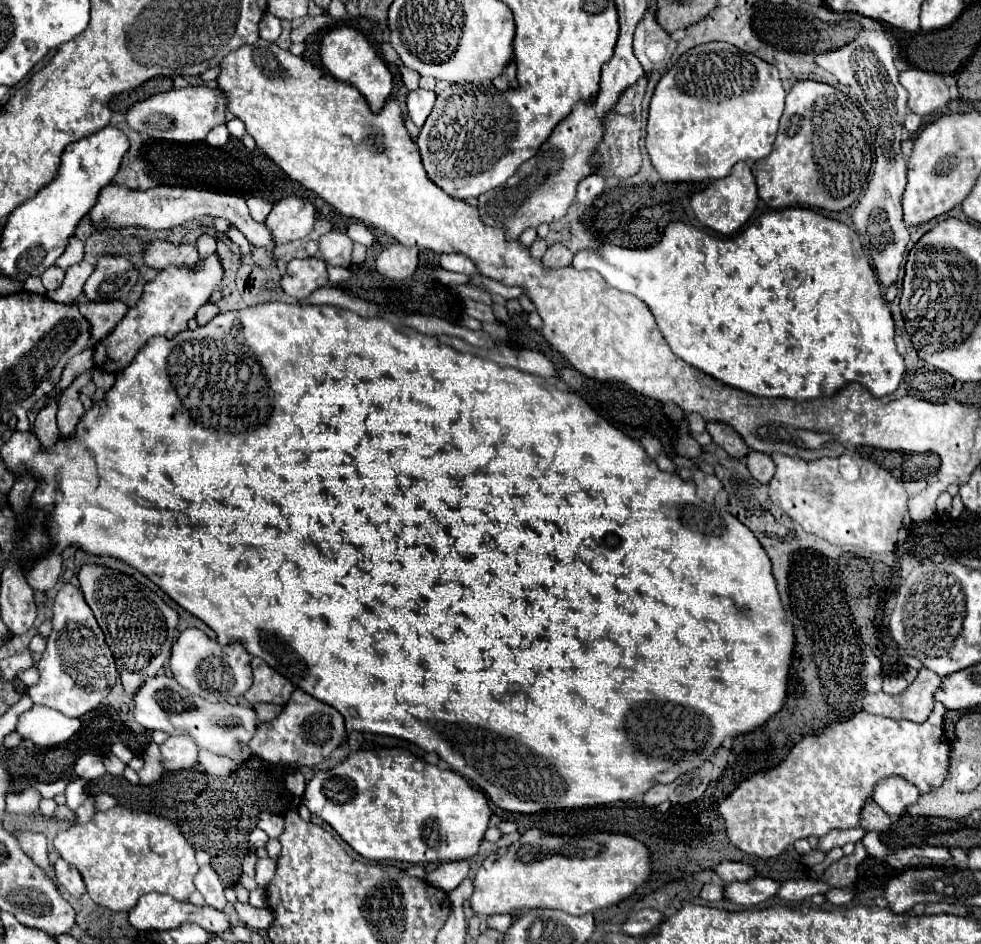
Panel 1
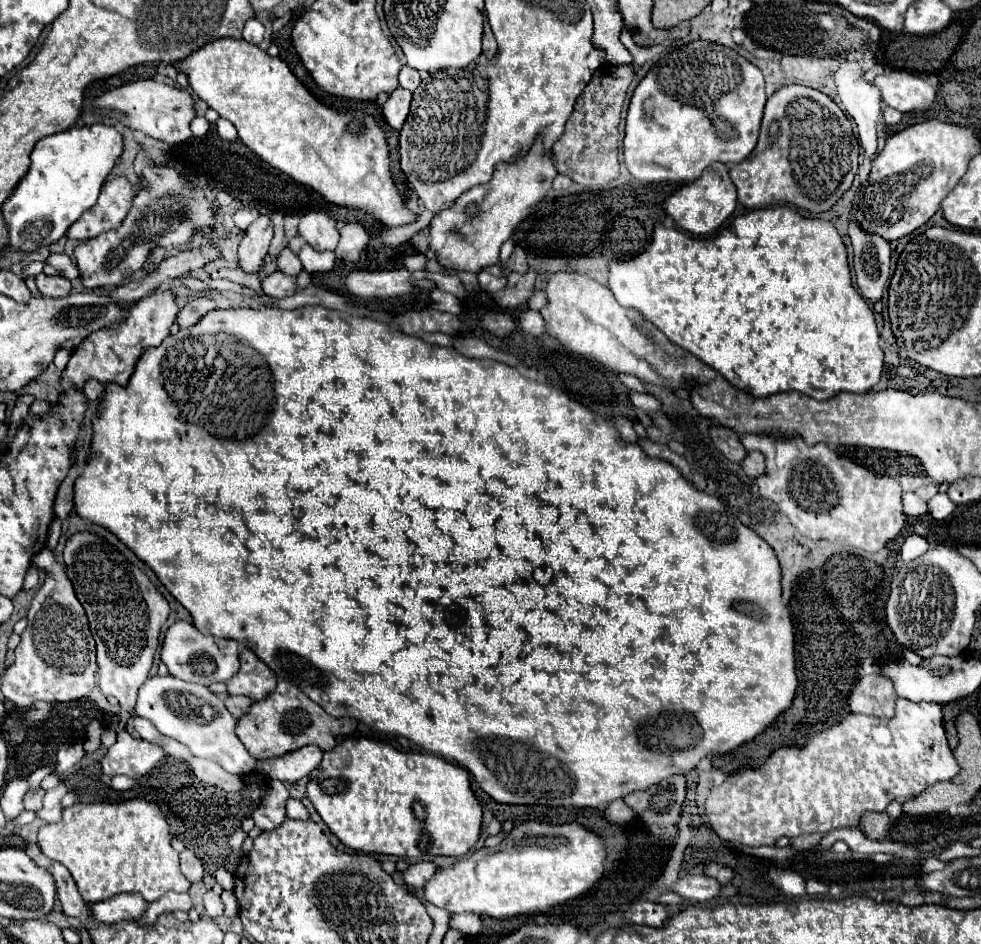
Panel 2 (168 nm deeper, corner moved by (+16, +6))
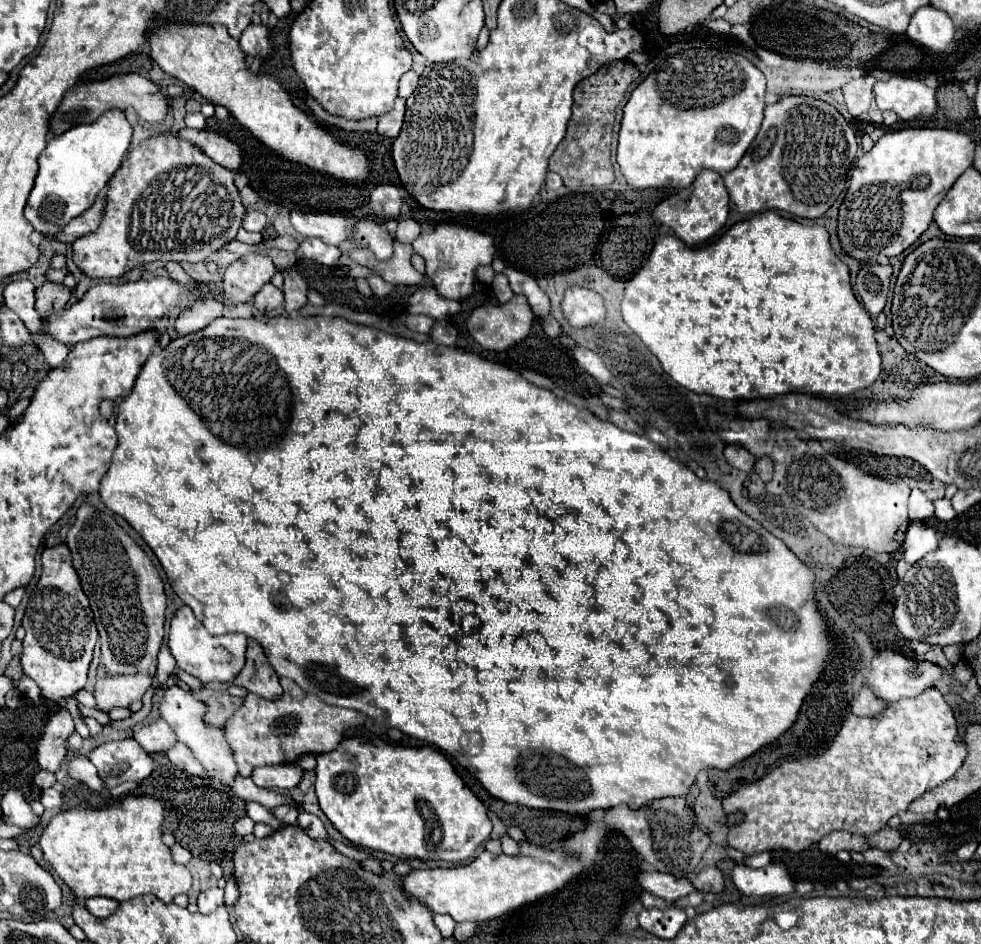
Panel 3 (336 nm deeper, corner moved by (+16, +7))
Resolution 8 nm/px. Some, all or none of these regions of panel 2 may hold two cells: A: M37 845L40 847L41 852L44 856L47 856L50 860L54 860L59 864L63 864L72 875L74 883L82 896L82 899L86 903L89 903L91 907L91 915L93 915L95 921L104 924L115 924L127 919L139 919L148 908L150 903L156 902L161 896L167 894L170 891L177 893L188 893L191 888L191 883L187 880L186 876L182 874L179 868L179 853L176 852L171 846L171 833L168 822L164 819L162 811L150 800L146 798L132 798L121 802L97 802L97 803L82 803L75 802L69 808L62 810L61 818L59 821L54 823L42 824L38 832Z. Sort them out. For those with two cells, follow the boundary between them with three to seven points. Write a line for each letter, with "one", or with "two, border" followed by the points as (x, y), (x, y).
A: two, border (148, 904), (137, 893), (123, 892), (93, 902), (90, 905)

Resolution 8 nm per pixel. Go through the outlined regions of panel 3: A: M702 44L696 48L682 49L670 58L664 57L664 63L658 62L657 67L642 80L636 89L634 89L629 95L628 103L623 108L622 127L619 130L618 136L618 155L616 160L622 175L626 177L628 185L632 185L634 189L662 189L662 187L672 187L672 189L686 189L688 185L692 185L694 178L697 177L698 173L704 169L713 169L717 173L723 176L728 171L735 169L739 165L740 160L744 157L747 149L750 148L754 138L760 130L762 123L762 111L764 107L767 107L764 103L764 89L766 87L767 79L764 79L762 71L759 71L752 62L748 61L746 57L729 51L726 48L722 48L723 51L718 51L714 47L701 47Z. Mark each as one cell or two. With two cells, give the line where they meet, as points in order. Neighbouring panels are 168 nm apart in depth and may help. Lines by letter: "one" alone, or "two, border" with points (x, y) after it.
A: one

